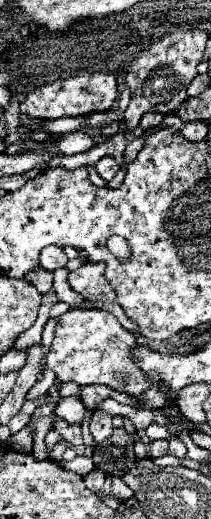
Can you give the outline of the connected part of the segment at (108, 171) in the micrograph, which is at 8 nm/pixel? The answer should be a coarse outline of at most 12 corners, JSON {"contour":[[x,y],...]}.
{"contour":[[103,156],[97,162],[97,174],[111,180],[119,164],[113,156]]}

